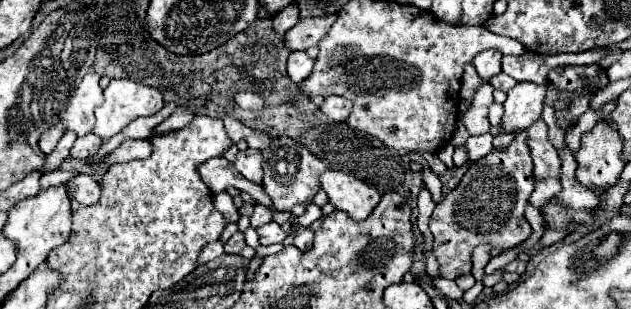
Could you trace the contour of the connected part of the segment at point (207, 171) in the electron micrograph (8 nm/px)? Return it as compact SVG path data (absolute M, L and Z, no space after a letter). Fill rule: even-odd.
M211 158L203 162L199 166L199 174L213 194L219 194L229 186L235 186L237 190L249 194L257 204L271 208L271 198L267 196L267 192L259 184L251 184L247 178L239 176L239 172L235 172L233 164L227 158Z

